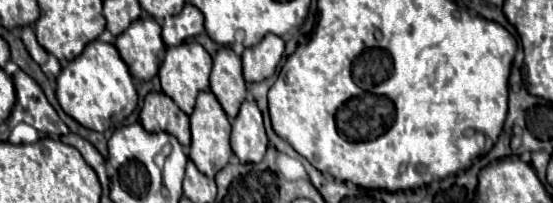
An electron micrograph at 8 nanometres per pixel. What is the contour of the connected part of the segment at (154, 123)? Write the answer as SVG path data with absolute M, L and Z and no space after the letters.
M151 91L145 97L141 117L141 125L155 133L155 131L167 131L179 139L183 149L189 149L191 145L191 129L189 129L189 115L185 115L171 97L165 93Z

